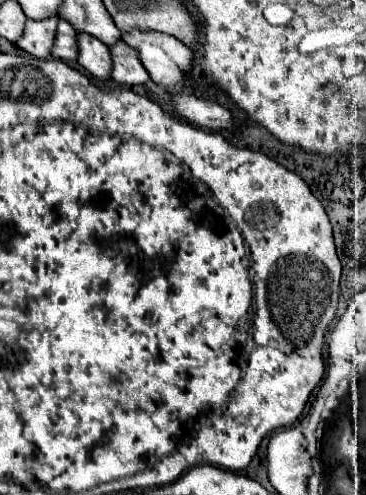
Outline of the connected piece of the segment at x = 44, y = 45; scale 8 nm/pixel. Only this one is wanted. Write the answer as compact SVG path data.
M49 16L47 20L27 20L23 36L17 40L17 46L35 58L47 58L55 40L57 22L59 16Z

